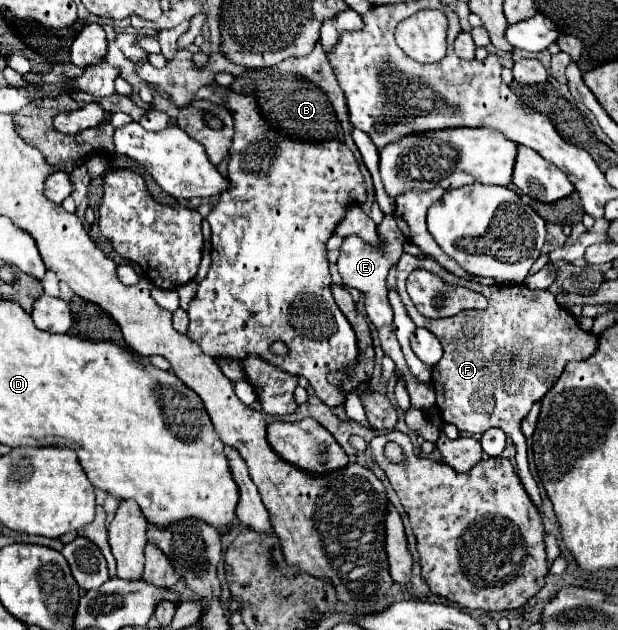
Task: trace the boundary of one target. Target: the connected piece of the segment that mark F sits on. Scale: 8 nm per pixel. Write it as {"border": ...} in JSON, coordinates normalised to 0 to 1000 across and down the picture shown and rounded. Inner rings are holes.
{"border":[[[650,402],[641,417],[641,462],[673,519],[696,522],[718,551],[718,567],[699,586],[699,614],[718,668],[735,671],[754,687],[783,687],[796,678],[812,681],[838,713],[838,754],[845,770],[858,783],[861,798],[877,811],[874,779],[854,744],[851,694],[841,671],[858,646],[903,605],[919,573],[945,573],[968,554],[968,535],[942,525],[932,503],[919,490],[909,490],[890,462],[861,462],[851,452],[761,449],[761,459],[790,475],[786,490],[748,494],[722,506],[689,506],[673,494],[657,465],[657,443],[673,424],[712,427],[712,421],[699,411]],[[877,576],[887,586],[877,583]]]}

